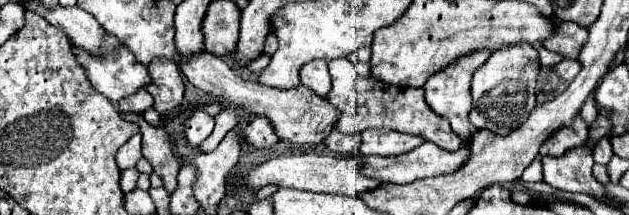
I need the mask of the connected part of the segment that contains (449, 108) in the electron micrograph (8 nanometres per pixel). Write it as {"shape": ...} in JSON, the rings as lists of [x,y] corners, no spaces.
{"shape":[[[478,50],[478,52],[472,52],[470,56],[464,56],[460,60],[456,60],[456,64],[450,64],[448,68],[444,68],[444,72],[438,72],[436,76],[432,76],[428,80],[428,84],[424,86],[426,90],[426,102],[428,106],[442,118],[446,118],[452,126],[452,130],[464,140],[468,142],[474,134],[476,134],[476,128],[470,124],[468,120],[468,112],[472,110],[472,96],[470,96],[470,80],[472,80],[472,74],[488,60],[492,52],[484,52],[484,50]]]}

